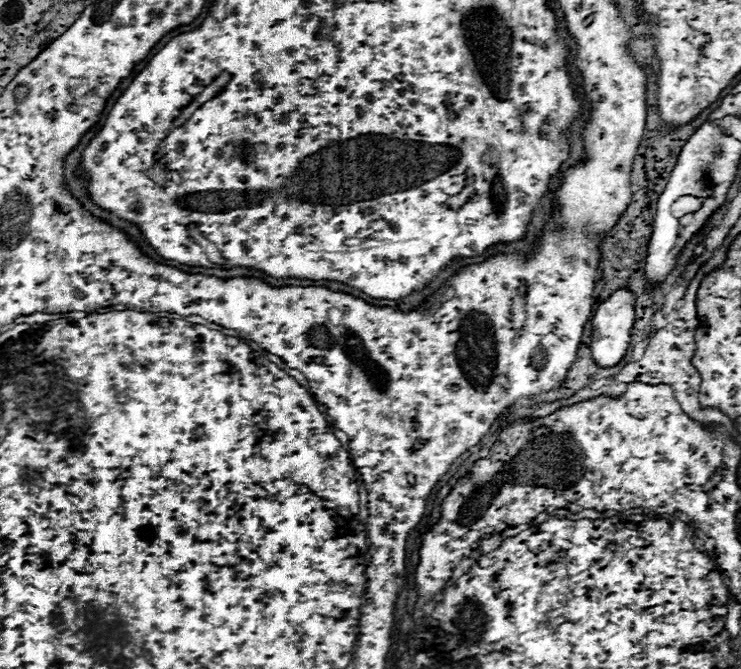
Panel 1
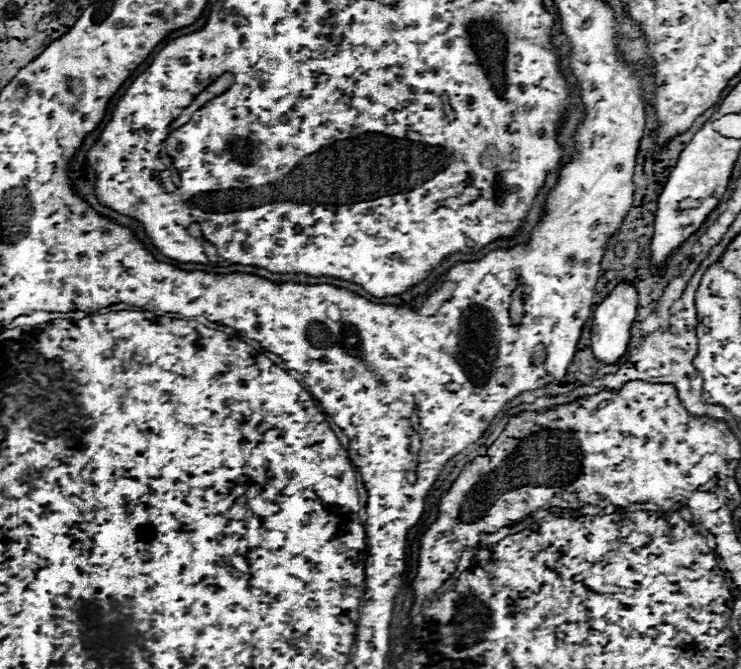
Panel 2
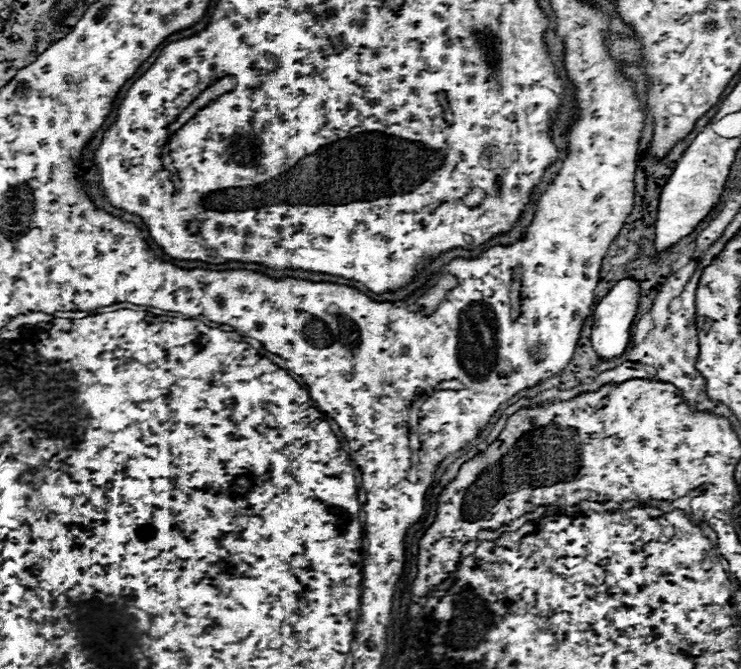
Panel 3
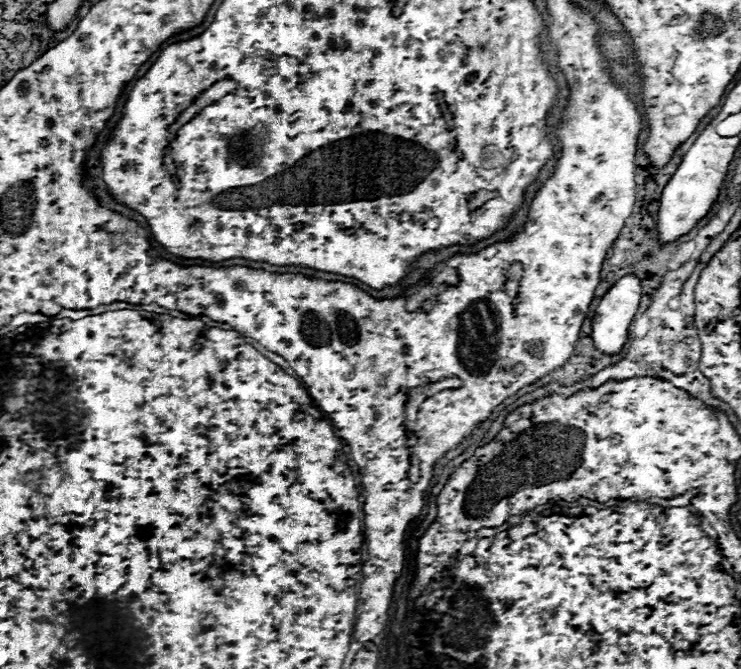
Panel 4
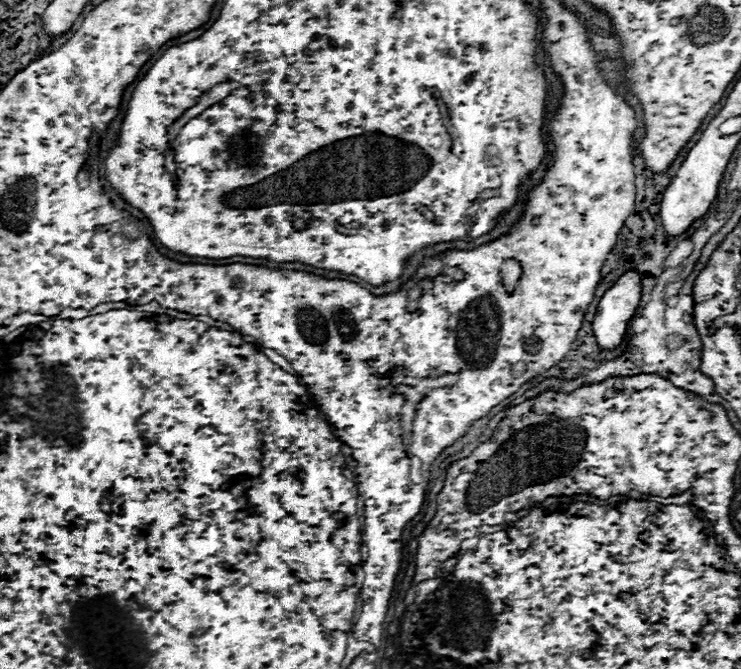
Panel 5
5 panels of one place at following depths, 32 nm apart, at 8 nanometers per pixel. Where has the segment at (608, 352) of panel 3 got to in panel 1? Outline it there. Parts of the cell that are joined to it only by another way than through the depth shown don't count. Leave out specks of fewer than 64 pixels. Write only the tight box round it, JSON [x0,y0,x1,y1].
[592,290,636,368]

